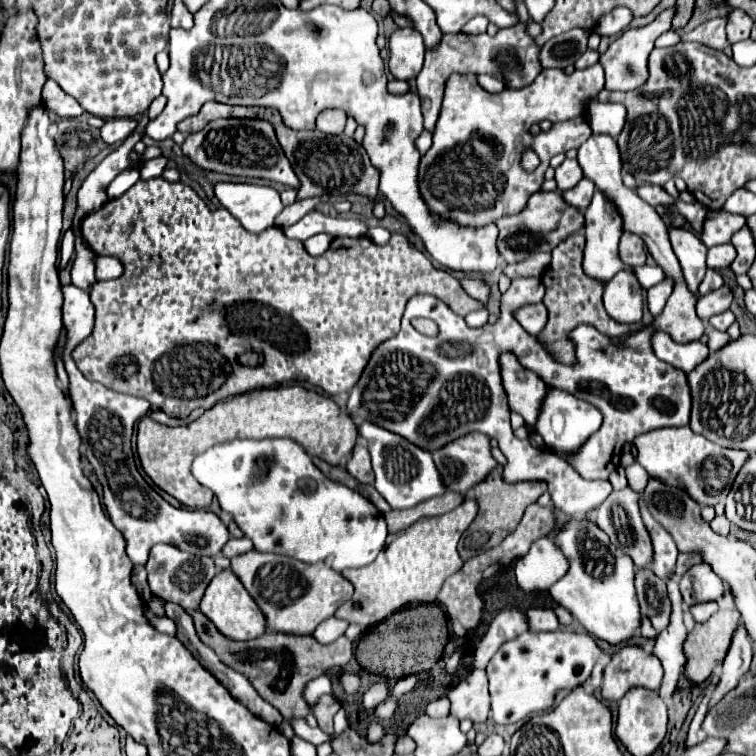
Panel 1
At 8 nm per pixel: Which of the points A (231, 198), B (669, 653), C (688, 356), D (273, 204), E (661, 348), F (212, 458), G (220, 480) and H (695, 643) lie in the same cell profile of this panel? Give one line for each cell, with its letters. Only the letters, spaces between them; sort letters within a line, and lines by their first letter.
A D
B
C E
F G
H

